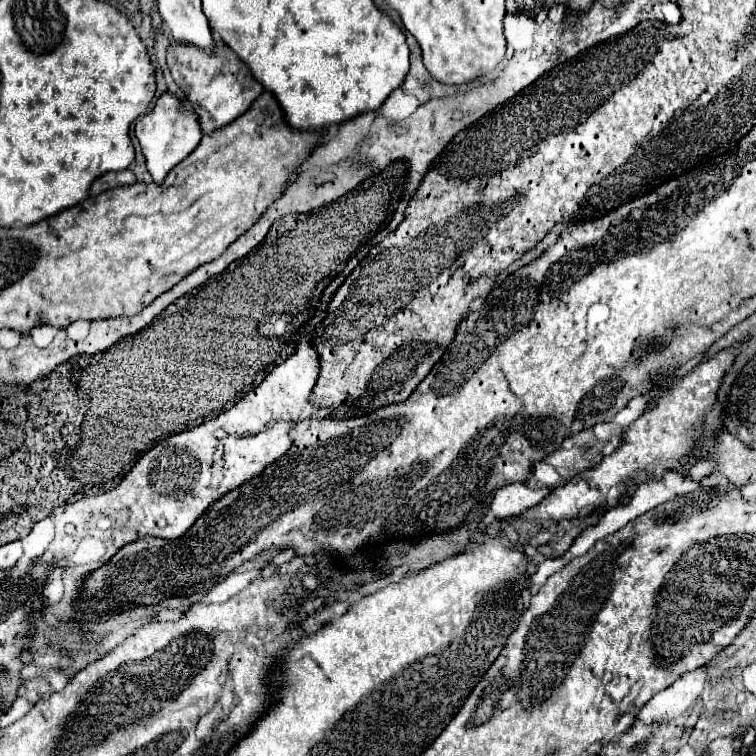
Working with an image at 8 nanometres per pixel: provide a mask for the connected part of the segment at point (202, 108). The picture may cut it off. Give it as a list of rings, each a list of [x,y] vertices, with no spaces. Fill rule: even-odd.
[[[173,42],[167,48],[167,64],[175,84],[191,100],[203,134],[211,134],[213,130],[219,130],[231,124],[235,118],[243,116],[249,110],[251,102],[263,92],[263,86],[253,80],[247,66],[239,62],[237,54],[233,54],[233,50],[229,50],[223,42],[217,42],[213,54],[207,54],[187,44]]]

